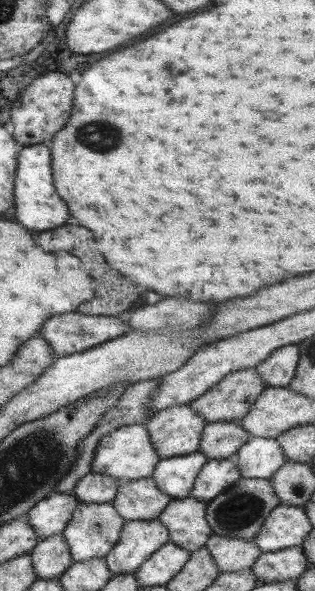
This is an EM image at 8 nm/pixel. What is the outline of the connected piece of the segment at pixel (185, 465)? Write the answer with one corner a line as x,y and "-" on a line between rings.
199,450
159,459
150,477
156,487
170,498
186,498
192,490
196,474
206,461
207,458

